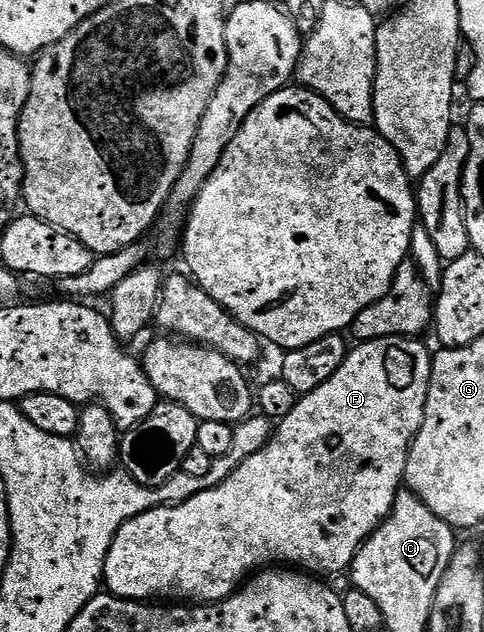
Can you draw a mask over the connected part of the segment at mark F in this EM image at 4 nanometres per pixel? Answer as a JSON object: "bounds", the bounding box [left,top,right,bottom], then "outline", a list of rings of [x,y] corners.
{"bounds":[104,337,432,605],"outline":[[[392,337],[391,339],[373,339],[367,343],[359,342],[358,348],[351,350],[347,354],[344,365],[340,365],[340,369],[336,369],[336,373],[328,381],[324,381],[324,385],[320,385],[314,391],[309,391],[307,395],[301,396],[296,405],[296,409],[292,409],[292,413],[288,413],[288,417],[284,417],[276,427],[276,430],[271,434],[269,443],[263,451],[258,451],[252,457],[248,457],[248,461],[241,463],[234,472],[228,476],[218,487],[207,487],[191,494],[189,499],[184,499],[175,502],[173,505],[163,505],[161,507],[153,507],[150,511],[145,511],[143,515],[138,515],[132,521],[128,521],[116,533],[116,537],[112,541],[112,549],[108,549],[108,557],[106,558],[106,574],[104,576],[104,587],[107,592],[121,599],[136,599],[139,601],[189,601],[194,605],[213,605],[227,599],[229,595],[233,595],[235,591],[241,588],[242,584],[247,582],[248,576],[251,573],[257,572],[259,569],[265,568],[266,563],[271,559],[271,564],[274,565],[293,565],[295,568],[301,569],[306,573],[317,573],[319,576],[327,577],[326,575],[334,575],[337,571],[342,571],[353,564],[356,553],[362,548],[366,538],[369,537],[379,525],[381,525],[387,517],[390,516],[390,511],[394,507],[394,502],[398,496],[398,492],[403,490],[404,480],[406,477],[406,462],[408,461],[408,453],[410,446],[414,443],[414,438],[418,436],[420,425],[424,421],[424,413],[426,412],[426,398],[428,397],[428,389],[430,388],[430,374],[432,373],[432,351],[422,344],[423,340],[418,337],[401,339],[400,337]]]}

